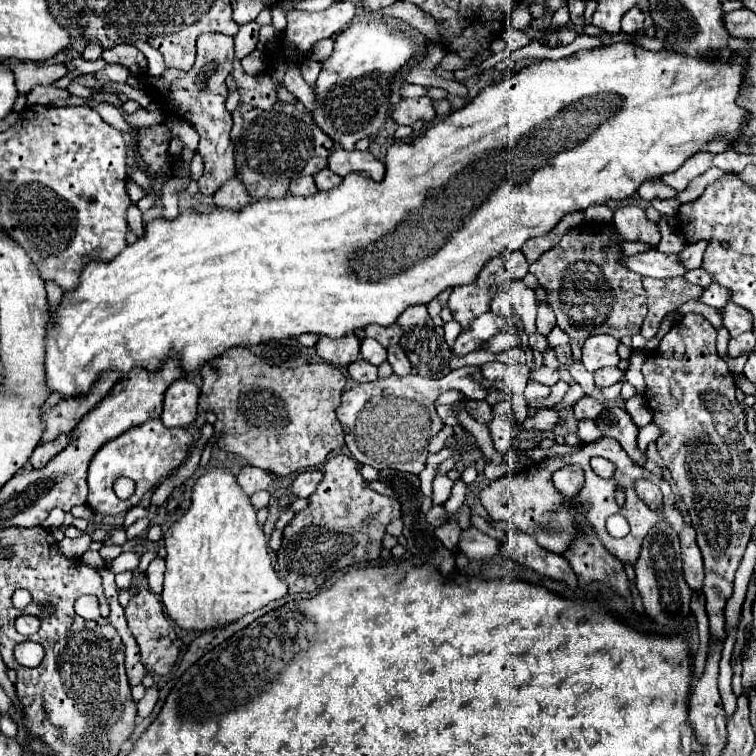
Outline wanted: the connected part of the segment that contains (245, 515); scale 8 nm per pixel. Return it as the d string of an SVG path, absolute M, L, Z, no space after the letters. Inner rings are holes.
M210 469L192 491L188 513L166 533L166 581L162 605L184 631L210 631L230 625L270 601L288 595L270 557L268 539L256 523L256 511L230 469Z

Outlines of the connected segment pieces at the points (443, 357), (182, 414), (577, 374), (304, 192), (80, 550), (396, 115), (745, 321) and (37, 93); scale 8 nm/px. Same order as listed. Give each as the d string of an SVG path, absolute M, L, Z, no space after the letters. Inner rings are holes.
M414 305L414 307L408 307L400 317L398 317L398 325L404 329L404 335L400 339L400 345L404 347L414 371L418 375L426 375L430 379L438 379L438 377L444 377L450 373L450 357L452 357L452 351L450 347L446 345L444 341L444 329L442 327L436 327L426 311L424 305Z
M178 379L170 385L164 399L162 423L164 427L186 427L198 415L198 387L186 379Z
M572 363L572 365L568 365L568 373L584 387L584 393L586 395L590 395L596 387L594 387L594 377L592 377L592 373L588 373L584 367L582 367L582 363Z
M298 177L290 183L290 193L292 195L302 195L302 197L310 197L316 193L316 183L312 177Z
M88 534L78 538L65 537L59 542L59 552L69 559L77 559L89 549L91 542L91 536Z
M414 97L414 99L402 99L392 109L392 119L396 125L414 125L418 119L424 119L430 123L436 117L436 111L432 107L432 99L428 97Z
M726 303L722 309L722 325L730 331L732 337L738 337L740 333L744 331L750 331L750 313L748 311L742 311L742 307L734 305L734 303Z
M53 85L37 86L27 96L28 105L47 105L56 99L65 99L70 97L67 89L56 88Z

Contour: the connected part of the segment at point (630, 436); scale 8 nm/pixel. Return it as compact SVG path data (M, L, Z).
M622 407L604 409L598 415L598 429L600 429L602 435L614 437L638 465L646 463L646 455L638 453L638 449L636 449L638 427L634 425L632 417Z

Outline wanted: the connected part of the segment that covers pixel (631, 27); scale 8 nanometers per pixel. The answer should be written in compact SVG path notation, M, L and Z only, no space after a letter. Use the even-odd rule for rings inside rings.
M632 7L622 17L622 33L638 33L644 27L644 13L638 7Z

